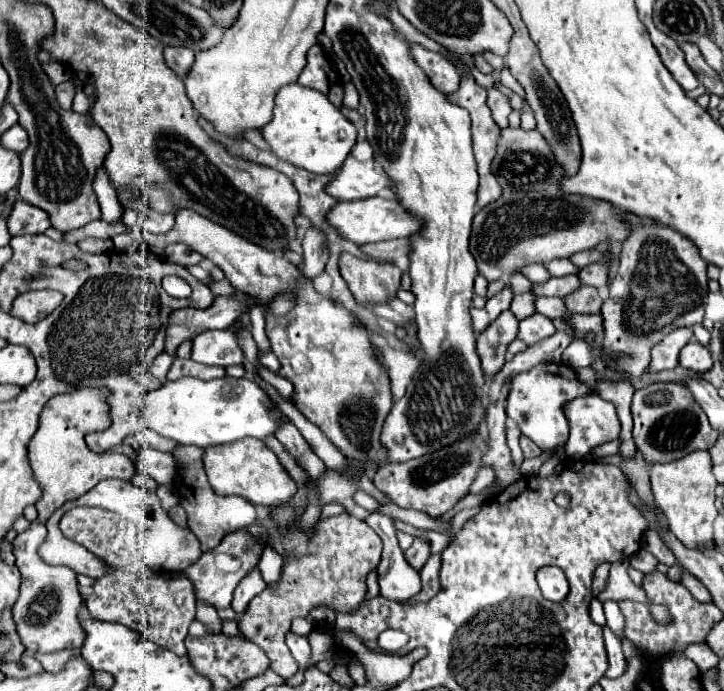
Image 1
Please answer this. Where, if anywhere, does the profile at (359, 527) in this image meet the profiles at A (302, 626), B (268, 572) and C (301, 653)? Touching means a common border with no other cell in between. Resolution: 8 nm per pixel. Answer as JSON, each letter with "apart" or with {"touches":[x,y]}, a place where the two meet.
{"A":{"touches":[294,617]},"B":{"touches":[282,562]},"C":{"touches":[290,650]}}

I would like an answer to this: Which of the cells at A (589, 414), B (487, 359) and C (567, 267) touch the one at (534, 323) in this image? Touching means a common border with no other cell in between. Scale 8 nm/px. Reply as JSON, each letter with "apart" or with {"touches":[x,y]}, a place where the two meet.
{"A":"apart","B":{"touches":[517,329]},"C":"apart"}

